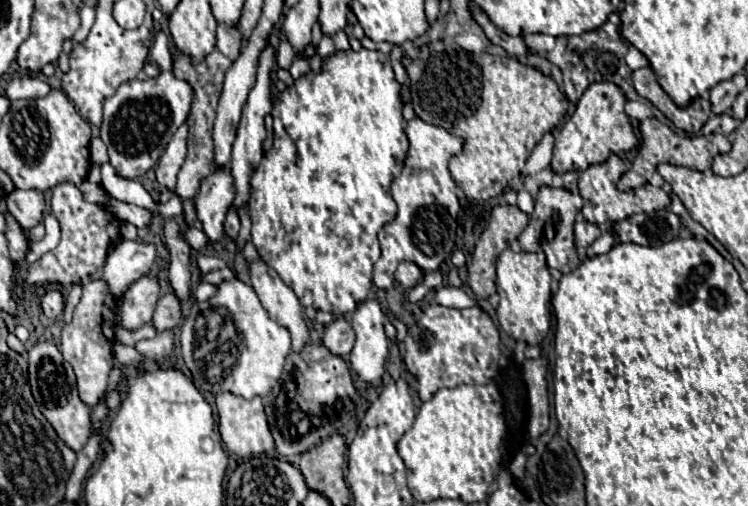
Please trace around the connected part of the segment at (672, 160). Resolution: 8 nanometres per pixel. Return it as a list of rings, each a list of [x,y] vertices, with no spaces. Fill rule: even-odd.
[[[646,119],[640,123],[640,133],[642,135],[641,145],[638,155],[632,163],[632,169],[622,176],[616,184],[618,190],[628,191],[648,183],[652,173],[660,163],[670,163],[670,165],[680,165],[696,171],[706,171],[712,167],[713,158],[717,154],[727,153],[731,150],[732,144],[722,134],[711,134],[708,136],[687,136],[684,133],[672,131],[668,125],[660,123],[658,119]]]

